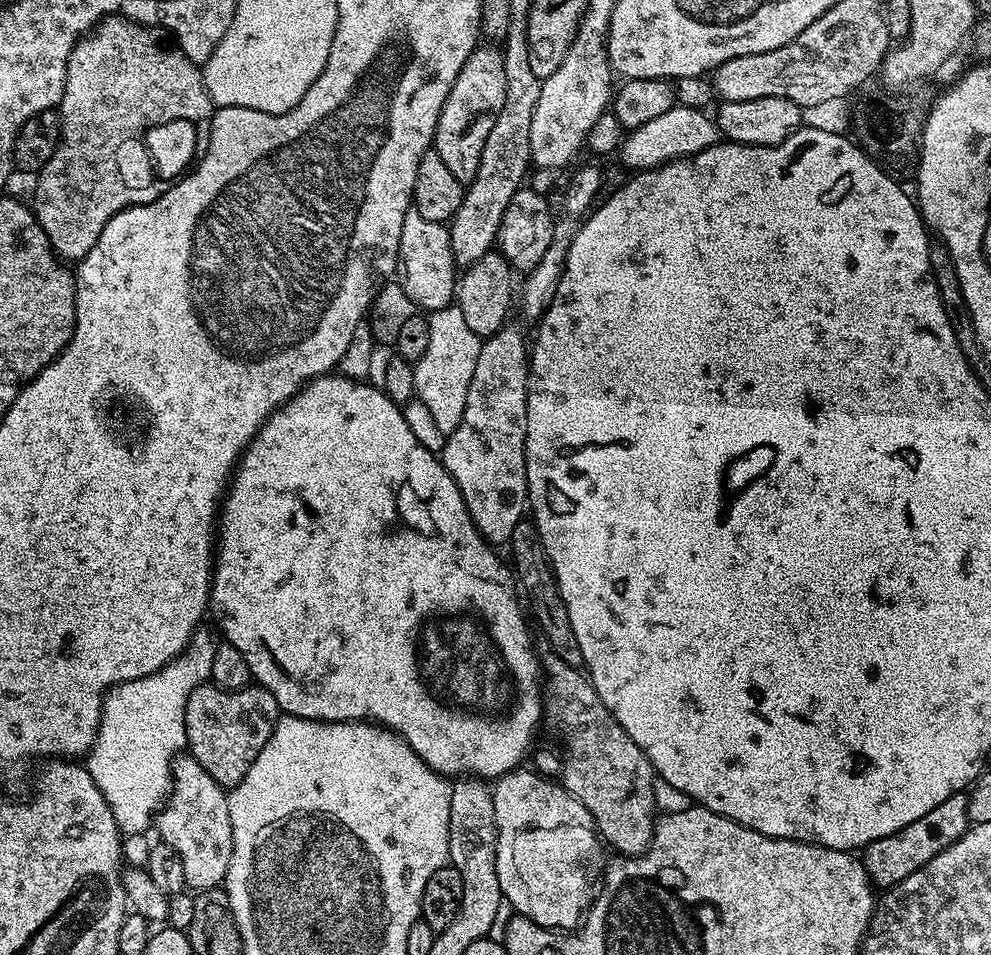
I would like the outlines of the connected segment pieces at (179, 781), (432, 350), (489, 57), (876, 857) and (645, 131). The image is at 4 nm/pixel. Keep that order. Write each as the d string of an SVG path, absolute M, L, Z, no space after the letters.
M181 754L172 761L172 779L170 795L154 820L155 831L160 831L159 839L182 858L186 885L193 893L221 887L234 850L225 789L198 766L191 754Z
M455 306L431 313L428 325L430 343L426 345L426 354L414 364L415 399L424 403L433 426L441 434L447 434L458 430L458 422L462 422L462 410L466 410L466 394L470 390L470 378L474 378L482 338L470 330L462 310Z
M477 46L470 58L466 58L466 66L454 78L454 86L450 86L450 94L446 94L446 102L440 111L434 151L446 162L446 167L458 182L467 186L478 174L478 162L482 162L482 146L486 146L486 138L490 138L490 130L494 130L494 122L498 122L498 114L502 114L502 102L506 102L506 66L504 53L496 46Z
M967 791L956 792L950 798L946 798L946 802L934 806L930 814L922 814L918 822L910 822L910 826L902 826L902 830L870 842L868 847L863 849L862 859L864 869L872 877L873 885L880 890L893 888L898 882L910 878L914 870L926 866L930 858L942 854L946 846L954 846L954 842L958 842L958 838L962 838L962 834L970 827L968 797Z
M676 105L661 117L633 129L621 143L618 156L631 171L648 171L658 168L669 160L694 156L704 149L712 148L719 141L719 128L715 119L703 109Z

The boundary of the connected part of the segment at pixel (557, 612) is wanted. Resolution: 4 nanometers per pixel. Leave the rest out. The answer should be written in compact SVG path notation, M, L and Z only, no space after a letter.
M522 519L518 522L518 526L514 526L514 534L510 534L507 547L512 548L511 567L522 589L523 599L530 609L531 619L534 624L536 619L537 626L544 631L544 636L548 639L545 640L547 647L551 648L554 654L558 654L558 658L569 664L571 668L580 668L584 662L582 650L578 646L578 638L574 638L574 626L570 626L570 614L560 597L556 576L552 573L552 564L548 560L544 543L531 519Z

